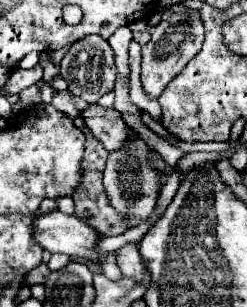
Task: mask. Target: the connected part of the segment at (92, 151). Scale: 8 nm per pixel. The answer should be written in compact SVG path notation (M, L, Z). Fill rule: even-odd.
M80 115L74 117L74 123L86 133L86 151L84 151L84 183L80 183L80 187L76 189L76 195L72 195L74 205L76 205L76 217L84 223L88 223L90 227L94 227L98 233L102 235L120 235L126 231L124 227L124 219L120 219L120 215L116 215L116 211L112 211L112 207L108 205L108 199L104 195L104 187L102 187L102 169L104 169L104 161L108 151L102 147L102 143L84 127Z

